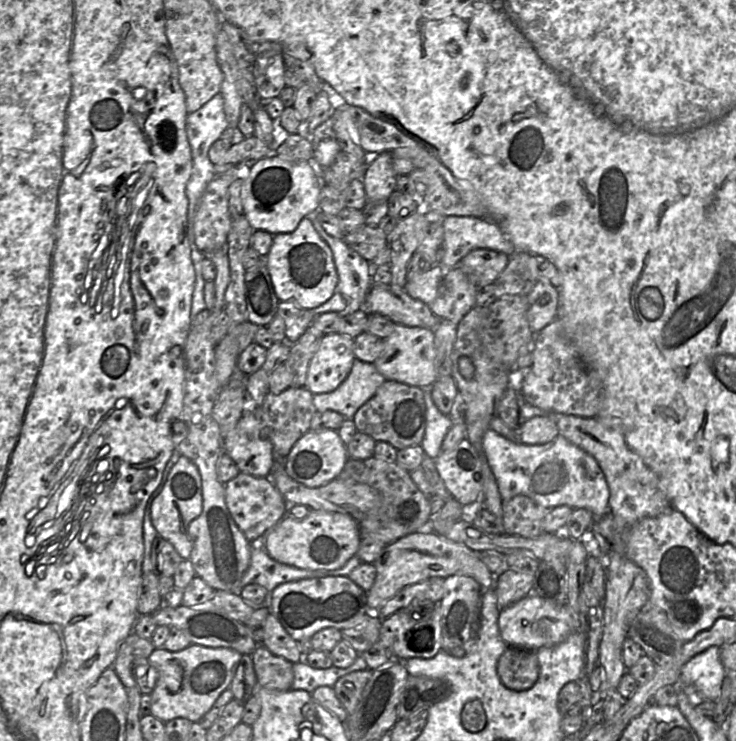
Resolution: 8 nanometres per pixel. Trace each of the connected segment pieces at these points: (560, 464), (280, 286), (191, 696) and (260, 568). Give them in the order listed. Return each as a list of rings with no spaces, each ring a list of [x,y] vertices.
[[[488,429],[482,443],[502,500],[523,495],[549,509],[557,506],[583,508],[592,513],[593,522],[610,514],[610,492],[601,467],[591,455],[564,436],[559,434],[553,441],[544,445],[525,445],[511,442]]]
[[[312,215],[303,218],[293,232],[274,235],[271,248],[264,258],[280,301],[290,301],[304,309],[313,309],[328,301],[337,291],[338,274],[333,253],[315,229]]]
[[[190,644],[180,651],[155,648],[148,658],[158,672],[158,680],[151,693],[151,714],[163,723],[175,718],[200,722],[221,693],[229,688],[241,657],[242,654],[234,649],[197,644]]]
[[[261,540],[258,544],[251,544],[250,564],[239,583],[239,590],[248,584],[258,584],[270,594],[278,585],[286,582],[325,576],[348,576],[361,563],[355,555],[336,570],[300,569],[272,559],[262,547]]]

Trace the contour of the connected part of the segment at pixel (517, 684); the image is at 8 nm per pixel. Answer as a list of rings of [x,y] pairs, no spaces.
[[[508,646],[498,661],[497,671],[506,688],[521,692],[535,685],[540,669],[535,652]]]

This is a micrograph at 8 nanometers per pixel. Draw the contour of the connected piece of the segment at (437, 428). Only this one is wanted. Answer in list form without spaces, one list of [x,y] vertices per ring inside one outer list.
[[[430,388],[424,389],[426,429],[421,443],[424,452],[432,459],[441,453],[444,438],[452,426],[450,416],[443,414],[433,401]]]

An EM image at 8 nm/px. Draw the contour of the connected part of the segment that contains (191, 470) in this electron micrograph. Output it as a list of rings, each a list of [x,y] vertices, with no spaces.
[[[180,456],[170,470],[162,490],[152,501],[150,517],[158,537],[170,542],[183,560],[189,560],[192,551],[188,526],[201,511],[202,487],[199,470],[191,460]]]

